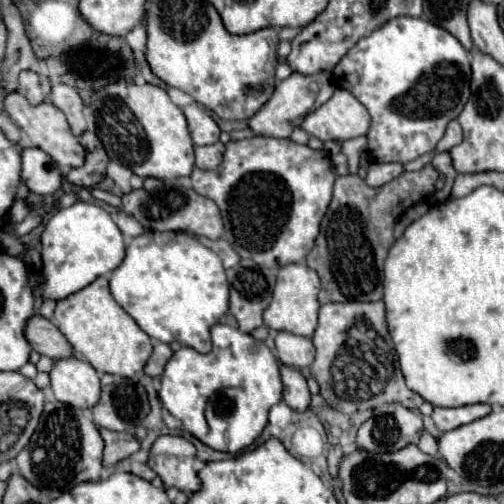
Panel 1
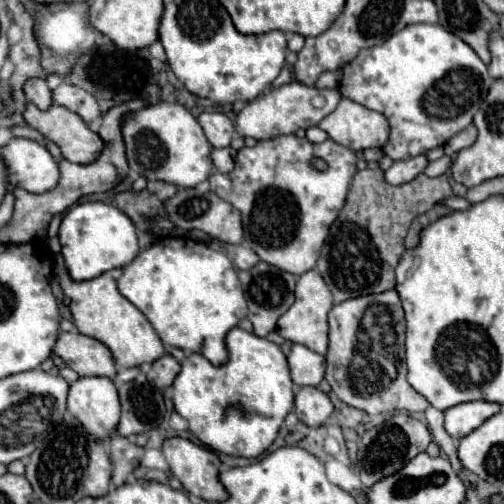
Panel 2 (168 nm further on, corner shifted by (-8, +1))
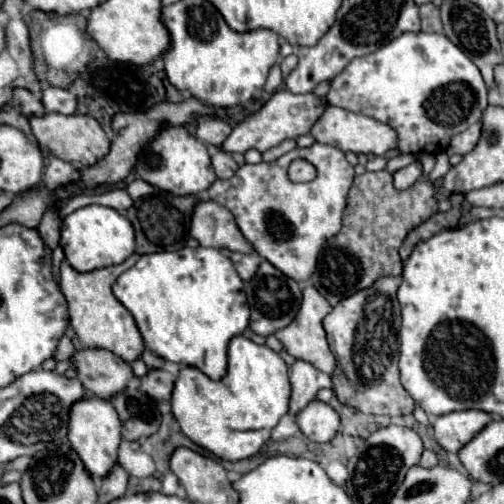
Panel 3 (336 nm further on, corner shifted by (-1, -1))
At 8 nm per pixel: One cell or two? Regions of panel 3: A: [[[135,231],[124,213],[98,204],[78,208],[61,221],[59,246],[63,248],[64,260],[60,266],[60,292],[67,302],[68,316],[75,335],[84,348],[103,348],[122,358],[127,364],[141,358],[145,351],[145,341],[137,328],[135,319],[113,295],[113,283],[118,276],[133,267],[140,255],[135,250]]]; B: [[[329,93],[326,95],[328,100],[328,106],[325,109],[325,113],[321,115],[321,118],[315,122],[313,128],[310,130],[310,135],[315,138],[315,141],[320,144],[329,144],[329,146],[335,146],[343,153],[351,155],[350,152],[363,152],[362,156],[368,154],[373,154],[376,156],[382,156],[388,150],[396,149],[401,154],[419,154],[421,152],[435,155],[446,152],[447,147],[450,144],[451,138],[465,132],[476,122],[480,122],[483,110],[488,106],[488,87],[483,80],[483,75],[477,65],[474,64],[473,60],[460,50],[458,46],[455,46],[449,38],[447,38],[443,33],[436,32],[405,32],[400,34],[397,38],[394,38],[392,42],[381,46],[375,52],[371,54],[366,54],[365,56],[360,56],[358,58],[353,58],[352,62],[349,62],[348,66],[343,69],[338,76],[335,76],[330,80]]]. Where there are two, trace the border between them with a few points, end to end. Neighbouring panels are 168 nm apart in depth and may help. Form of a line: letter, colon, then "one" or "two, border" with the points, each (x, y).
A: two, border (134, 252), (120, 263), (85, 272), (76, 271), (64, 258)
B: two, border (328, 105), (338, 105), (386, 123), (396, 134), (396, 148)

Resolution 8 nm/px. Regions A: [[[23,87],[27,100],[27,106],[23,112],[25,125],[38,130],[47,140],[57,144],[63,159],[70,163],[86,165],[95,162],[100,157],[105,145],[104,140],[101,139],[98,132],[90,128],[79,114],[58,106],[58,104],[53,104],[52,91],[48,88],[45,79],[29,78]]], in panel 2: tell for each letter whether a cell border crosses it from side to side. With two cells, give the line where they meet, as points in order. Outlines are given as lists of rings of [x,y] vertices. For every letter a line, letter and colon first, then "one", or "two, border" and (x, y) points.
A: two, border (27, 103), (34, 103), (40, 109), (46, 109), (52, 105)

